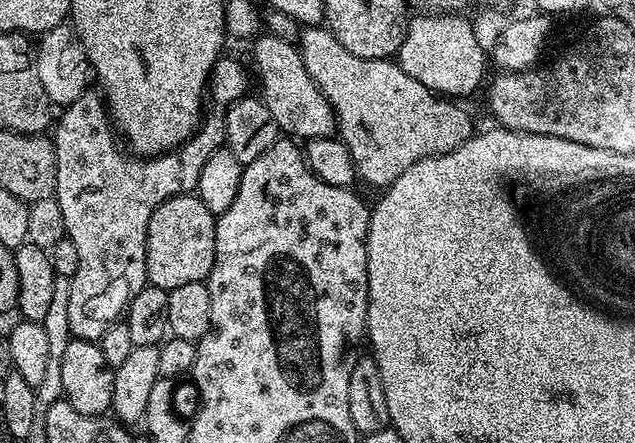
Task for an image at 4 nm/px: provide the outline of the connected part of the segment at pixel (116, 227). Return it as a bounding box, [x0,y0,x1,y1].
[52,58,252,341]

